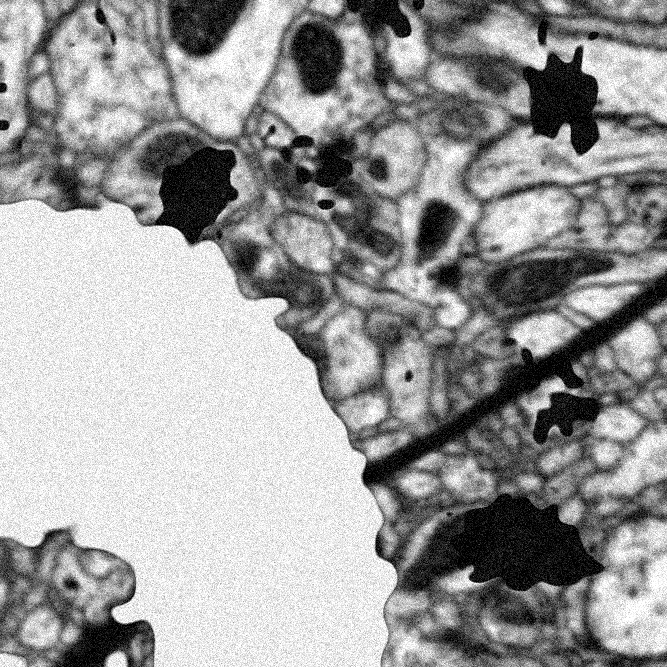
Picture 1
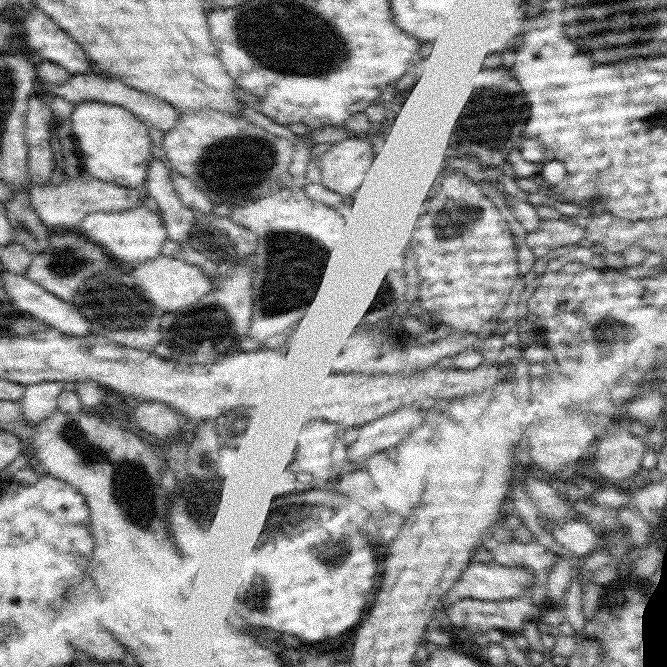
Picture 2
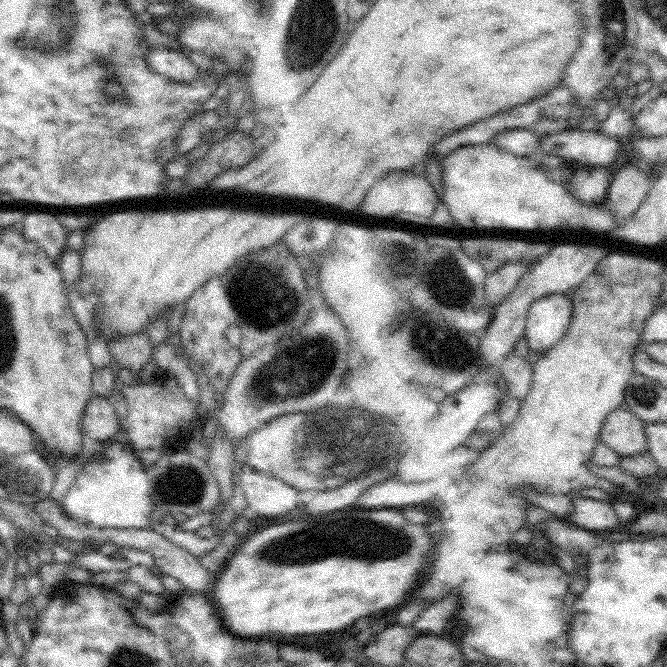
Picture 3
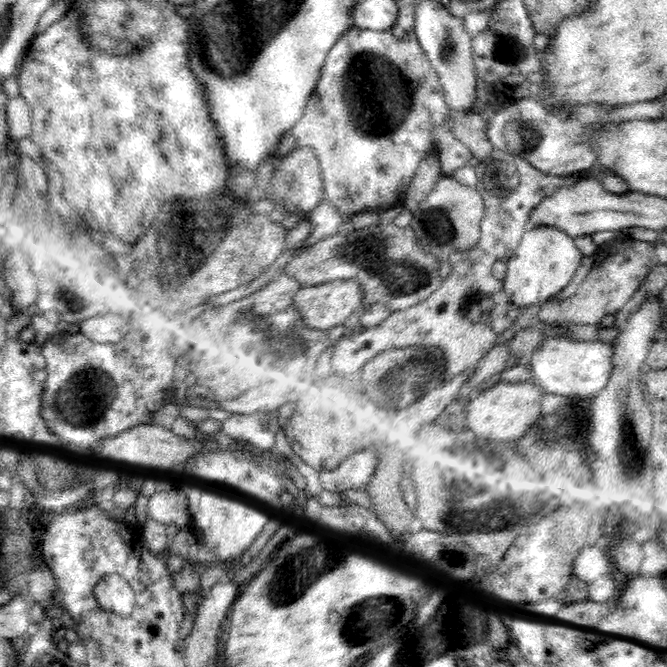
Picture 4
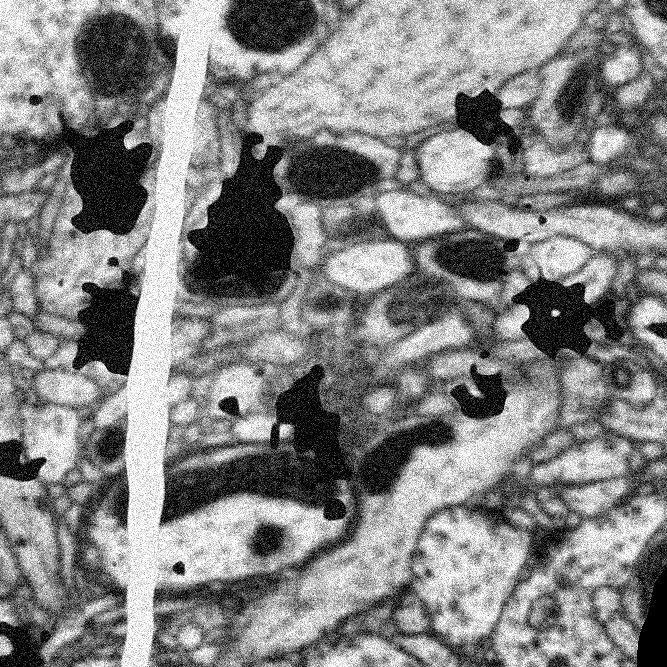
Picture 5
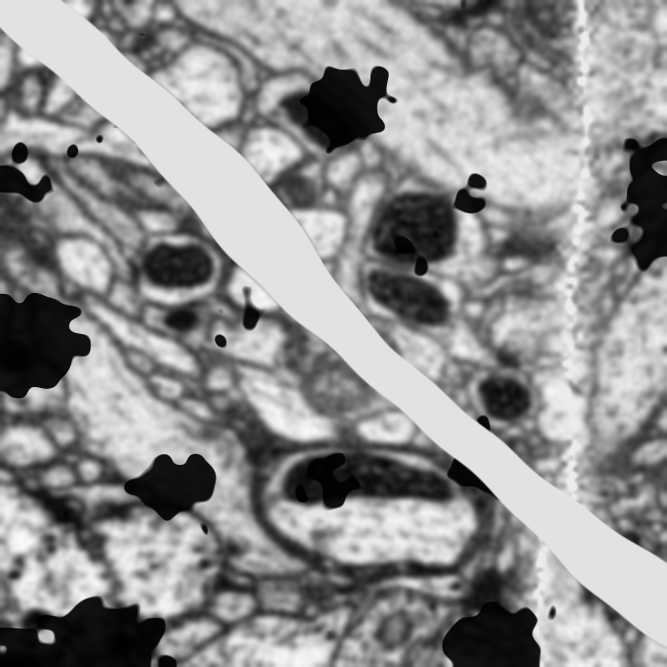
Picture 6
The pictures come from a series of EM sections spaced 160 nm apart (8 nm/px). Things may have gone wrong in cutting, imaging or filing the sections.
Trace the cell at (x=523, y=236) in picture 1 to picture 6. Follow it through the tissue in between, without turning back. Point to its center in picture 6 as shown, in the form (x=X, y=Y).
(x=202, y=88)

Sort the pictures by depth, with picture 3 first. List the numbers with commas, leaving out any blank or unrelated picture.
3, 6, 5, 2, 4, 1

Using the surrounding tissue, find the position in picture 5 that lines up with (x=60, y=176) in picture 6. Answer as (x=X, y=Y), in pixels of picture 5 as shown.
(x=576, y=200)

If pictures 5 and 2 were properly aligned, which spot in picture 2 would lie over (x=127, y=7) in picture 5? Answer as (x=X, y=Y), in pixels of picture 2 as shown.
(x=484, y=72)

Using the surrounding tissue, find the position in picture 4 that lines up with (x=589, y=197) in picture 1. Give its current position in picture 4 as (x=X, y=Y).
(x=573, y=256)

